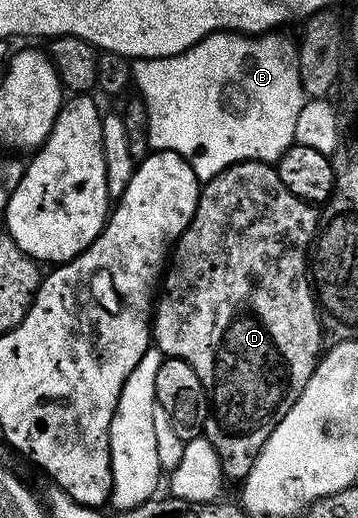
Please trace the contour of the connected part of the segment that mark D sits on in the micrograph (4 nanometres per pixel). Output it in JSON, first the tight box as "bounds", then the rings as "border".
{"bounds":[151,162,323,480],"border":[[[237,162],[219,172],[211,180],[207,180],[200,187],[197,195],[197,207],[187,224],[187,228],[177,239],[172,251],[171,261],[163,274],[163,285],[159,290],[159,297],[155,302],[155,309],[151,319],[151,342],[160,350],[165,358],[181,358],[191,368],[195,368],[195,376],[205,389],[209,401],[209,415],[205,421],[203,437],[215,448],[221,461],[221,472],[226,479],[237,478],[243,480],[251,472],[263,444],[267,444],[267,436],[275,432],[275,424],[287,416],[291,404],[299,400],[303,388],[307,388],[307,380],[315,372],[317,363],[323,353],[321,334],[323,327],[319,317],[319,307],[315,301],[315,294],[307,282],[307,259],[311,254],[311,247],[315,235],[319,230],[317,214],[310,203],[304,202],[299,196],[287,192],[287,184],[279,180],[276,169],[268,162]]]}

